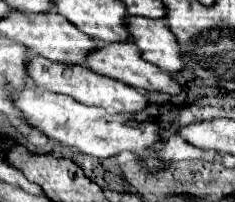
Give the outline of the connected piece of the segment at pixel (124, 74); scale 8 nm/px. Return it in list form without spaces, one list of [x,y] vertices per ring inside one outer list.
[[[129,40],[129,44],[105,44],[97,54],[89,56],[89,64],[87,66],[91,70],[95,70],[97,74],[115,78],[115,80],[119,80],[123,84],[129,84],[133,88],[143,88],[143,90],[149,90],[149,92],[161,92],[161,94],[169,94],[169,96],[181,94],[179,82],[175,82],[169,72],[165,72],[159,66],[149,64],[147,60],[143,60],[141,58],[141,50],[131,40]]]

